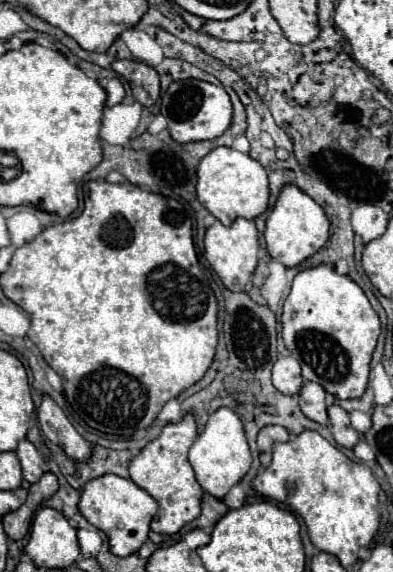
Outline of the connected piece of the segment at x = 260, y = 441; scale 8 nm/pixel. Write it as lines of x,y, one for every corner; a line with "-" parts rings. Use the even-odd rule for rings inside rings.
265,426
259,436
257,436
257,446
259,446
259,460
261,466
267,468
271,462
271,452
273,452
273,444
279,440
289,440
289,432
283,426

